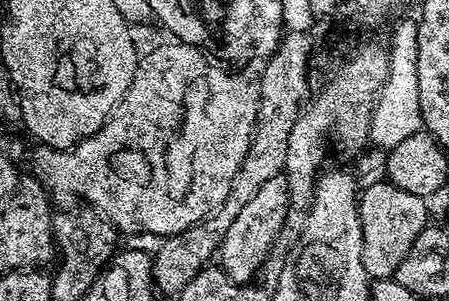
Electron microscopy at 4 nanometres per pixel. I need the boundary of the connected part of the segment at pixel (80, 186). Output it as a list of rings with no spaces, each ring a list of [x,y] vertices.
[[[169,40],[166,46],[157,46],[149,55],[142,57],[137,63],[137,71],[131,80],[131,88],[123,96],[116,110],[97,132],[91,137],[84,138],[77,146],[69,150],[52,150],[49,146],[38,145],[33,154],[32,173],[38,182],[45,187],[50,195],[58,194],[61,198],[69,198],[74,194],[84,205],[94,209],[110,222],[122,235],[125,234],[182,234],[195,223],[203,221],[208,214],[218,210],[227,200],[233,187],[235,176],[243,164],[257,127],[257,110],[259,107],[259,86],[256,81],[248,82],[241,74],[232,74],[232,69],[218,64],[206,51],[197,49],[196,46],[187,46],[183,42]]]

